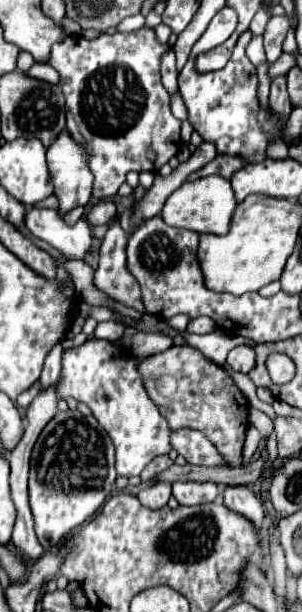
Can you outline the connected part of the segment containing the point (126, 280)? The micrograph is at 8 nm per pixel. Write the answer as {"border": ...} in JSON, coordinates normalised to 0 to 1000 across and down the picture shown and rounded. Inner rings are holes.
{"border":[[[394,364],[368,368],[334,397],[334,426],[315,443],[315,466],[374,492],[480,511],[460,462],[447,462],[447,453],[421,440],[414,404],[421,387],[407,387],[407,374],[394,374]]]}

